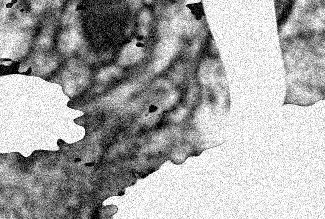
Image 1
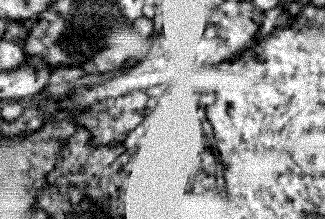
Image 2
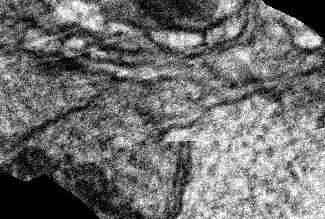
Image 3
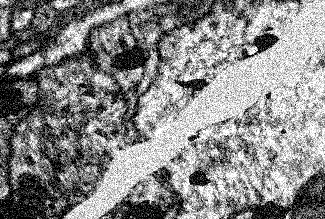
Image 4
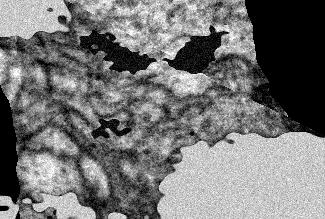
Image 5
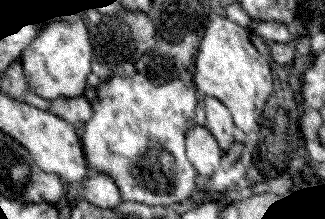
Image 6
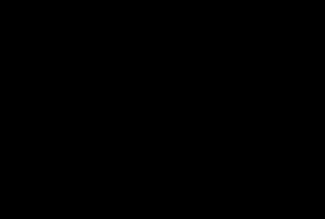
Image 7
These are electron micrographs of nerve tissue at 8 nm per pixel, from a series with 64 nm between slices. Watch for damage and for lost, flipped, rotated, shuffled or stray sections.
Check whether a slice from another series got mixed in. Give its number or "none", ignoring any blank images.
6

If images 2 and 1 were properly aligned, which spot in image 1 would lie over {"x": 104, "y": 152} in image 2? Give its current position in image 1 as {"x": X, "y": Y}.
{"x": 152, "y": 132}

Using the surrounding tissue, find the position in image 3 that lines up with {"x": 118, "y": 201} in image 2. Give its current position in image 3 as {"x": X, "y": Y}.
{"x": 124, "y": 187}

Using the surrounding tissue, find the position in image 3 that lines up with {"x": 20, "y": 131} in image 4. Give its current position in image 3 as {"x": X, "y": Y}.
{"x": 57, "y": 122}

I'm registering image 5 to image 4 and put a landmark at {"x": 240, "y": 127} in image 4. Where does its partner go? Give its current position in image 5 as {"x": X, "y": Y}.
{"x": 149, "y": 1}

